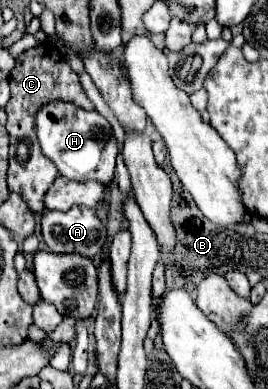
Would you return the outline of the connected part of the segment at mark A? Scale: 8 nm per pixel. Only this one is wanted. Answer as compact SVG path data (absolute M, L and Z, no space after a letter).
M73 207L65 213L45 211L41 219L43 241L53 253L79 253L93 257L105 243L105 227L89 207Z

